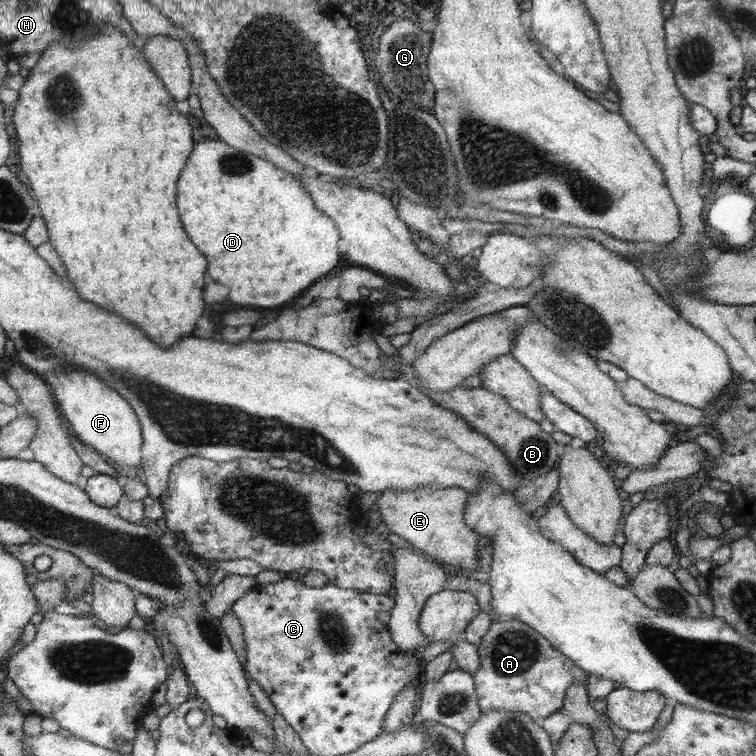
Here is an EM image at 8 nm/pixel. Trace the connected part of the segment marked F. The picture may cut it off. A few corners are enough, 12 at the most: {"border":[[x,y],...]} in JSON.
{"border":[[48,373],[70,431],[114,467],[141,466],[143,431],[93,374]]}

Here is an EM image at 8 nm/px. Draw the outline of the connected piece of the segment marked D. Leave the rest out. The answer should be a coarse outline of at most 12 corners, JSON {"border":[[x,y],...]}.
{"border":[[193,147],[177,210],[233,304],[337,264],[338,226],[271,161]]}

